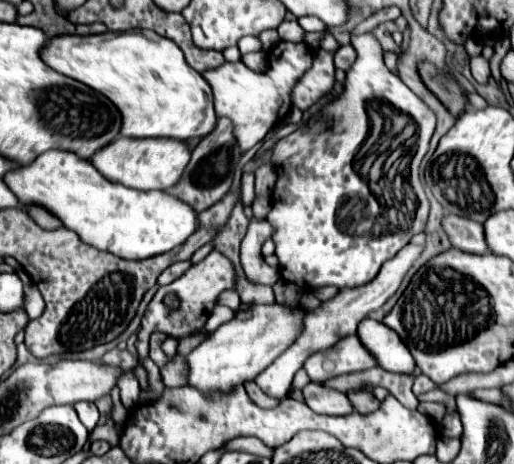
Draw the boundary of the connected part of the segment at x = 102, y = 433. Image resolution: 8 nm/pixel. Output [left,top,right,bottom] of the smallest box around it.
[89,420,119,447]

